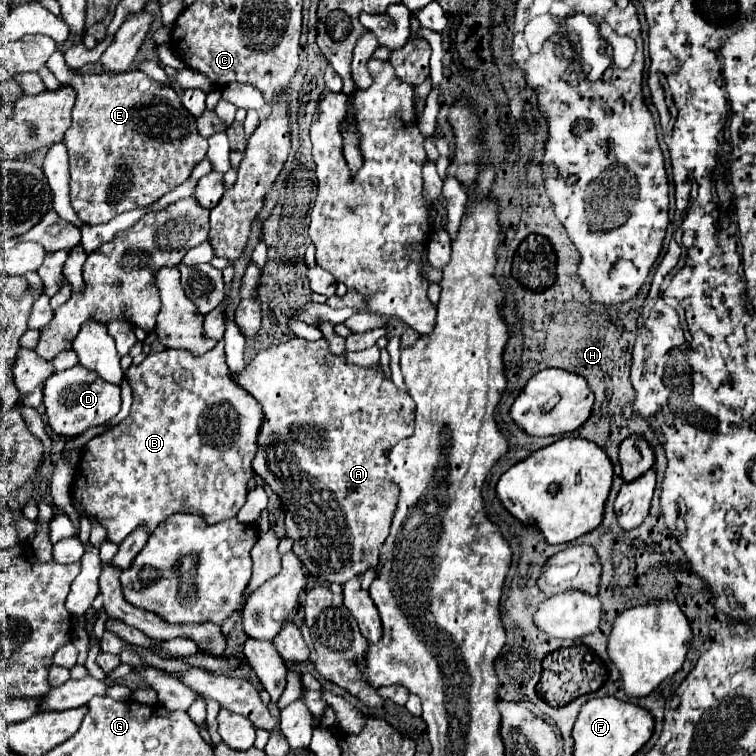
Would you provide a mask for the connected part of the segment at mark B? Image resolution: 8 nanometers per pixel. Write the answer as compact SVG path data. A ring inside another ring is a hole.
M220 340L216 348L204 356L190 356L190 352L184 350L148 354L138 366L132 364L124 370L124 376L134 396L132 410L118 426L92 438L84 446L70 490L78 516L86 516L90 522L98 520L114 544L120 544L140 526L154 532L154 528L172 514L198 514L208 524L234 518L246 502L262 410L260 404L230 378L224 342Z

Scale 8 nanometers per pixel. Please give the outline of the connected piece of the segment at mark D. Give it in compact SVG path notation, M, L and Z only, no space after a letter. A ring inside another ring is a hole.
M78 364L64 372L56 372L44 382L44 406L52 432L74 438L92 426L106 424L120 412L120 386L102 380L96 372L90 372Z

